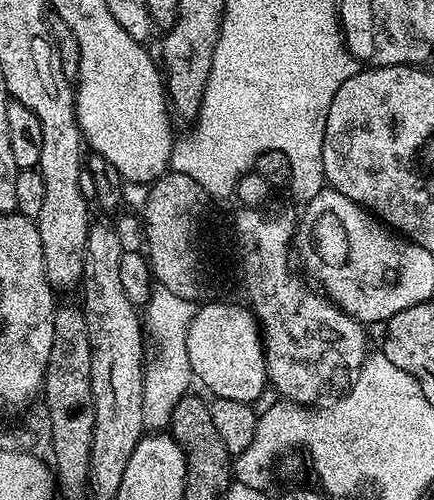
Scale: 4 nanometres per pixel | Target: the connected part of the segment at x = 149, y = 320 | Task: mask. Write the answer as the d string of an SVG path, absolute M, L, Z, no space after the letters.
M155 285L149 291L148 303L144 306L144 328L149 339L158 346L158 358L145 367L142 420L145 431L160 432L171 425L174 406L184 395L189 393L190 382L193 383L192 367L186 351L186 334L193 320L195 303L181 299L162 285Z

